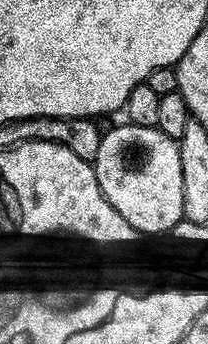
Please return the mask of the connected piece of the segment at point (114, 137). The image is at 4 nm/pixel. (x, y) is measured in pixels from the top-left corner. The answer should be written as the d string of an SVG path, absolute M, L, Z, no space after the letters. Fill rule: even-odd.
M120 124L114 130L106 129L101 135L99 156L91 163L97 174L99 188L103 196L141 234L164 236L184 219L183 212L183 168L179 164L178 141L165 135L157 127L139 128L128 124Z

